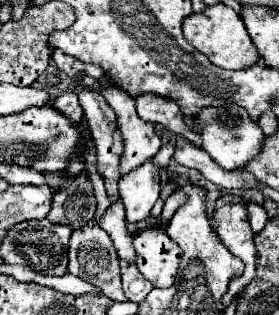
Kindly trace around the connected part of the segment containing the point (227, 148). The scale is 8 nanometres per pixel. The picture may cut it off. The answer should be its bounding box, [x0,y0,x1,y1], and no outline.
[195,104,263,170]

